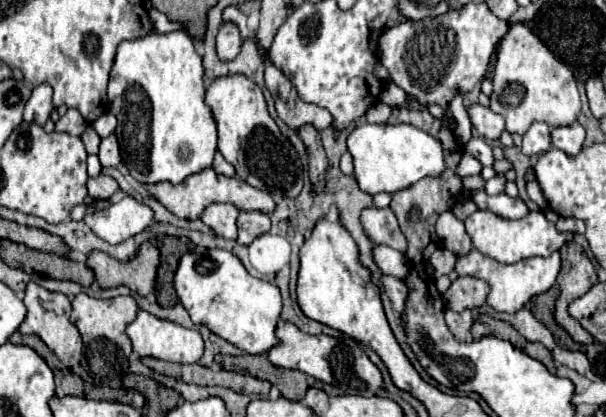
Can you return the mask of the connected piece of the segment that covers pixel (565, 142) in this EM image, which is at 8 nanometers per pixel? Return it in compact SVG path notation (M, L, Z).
M580 123L554 127L552 129L552 145L568 155L576 155L584 143L584 127Z

